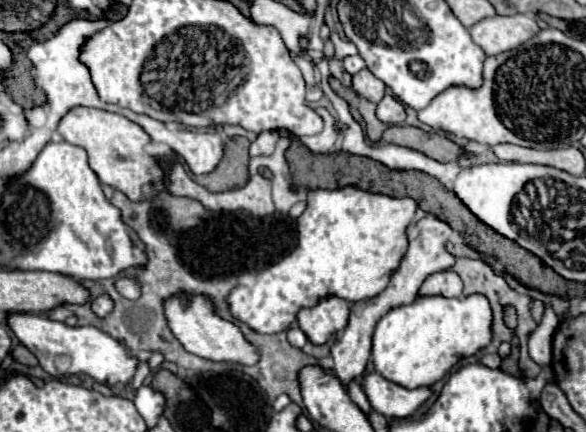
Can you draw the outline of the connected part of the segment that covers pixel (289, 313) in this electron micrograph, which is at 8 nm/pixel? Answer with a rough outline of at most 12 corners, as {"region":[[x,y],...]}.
{"region":[[311,190],[297,246],[227,296],[259,334],[381,294],[413,198]]}

